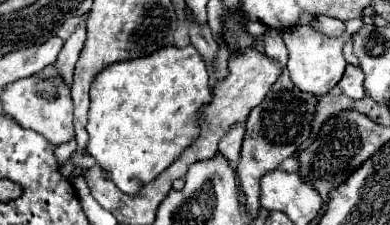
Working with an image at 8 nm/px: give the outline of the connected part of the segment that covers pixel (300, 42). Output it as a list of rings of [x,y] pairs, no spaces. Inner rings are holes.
[[[355,19],[355,21],[357,21],[355,28],[347,26],[345,33],[340,38],[326,36],[326,34],[318,32],[316,28],[312,28],[312,26],[296,26],[296,28],[290,28],[290,30],[284,32],[284,44],[286,44],[288,52],[290,52],[288,72],[290,72],[292,82],[300,90],[310,92],[314,96],[322,96],[322,94],[326,94],[328,90],[332,90],[340,82],[340,78],[344,74],[344,68],[346,68],[346,60],[344,60],[342,48],[344,48],[349,36],[364,25],[361,19]]]

